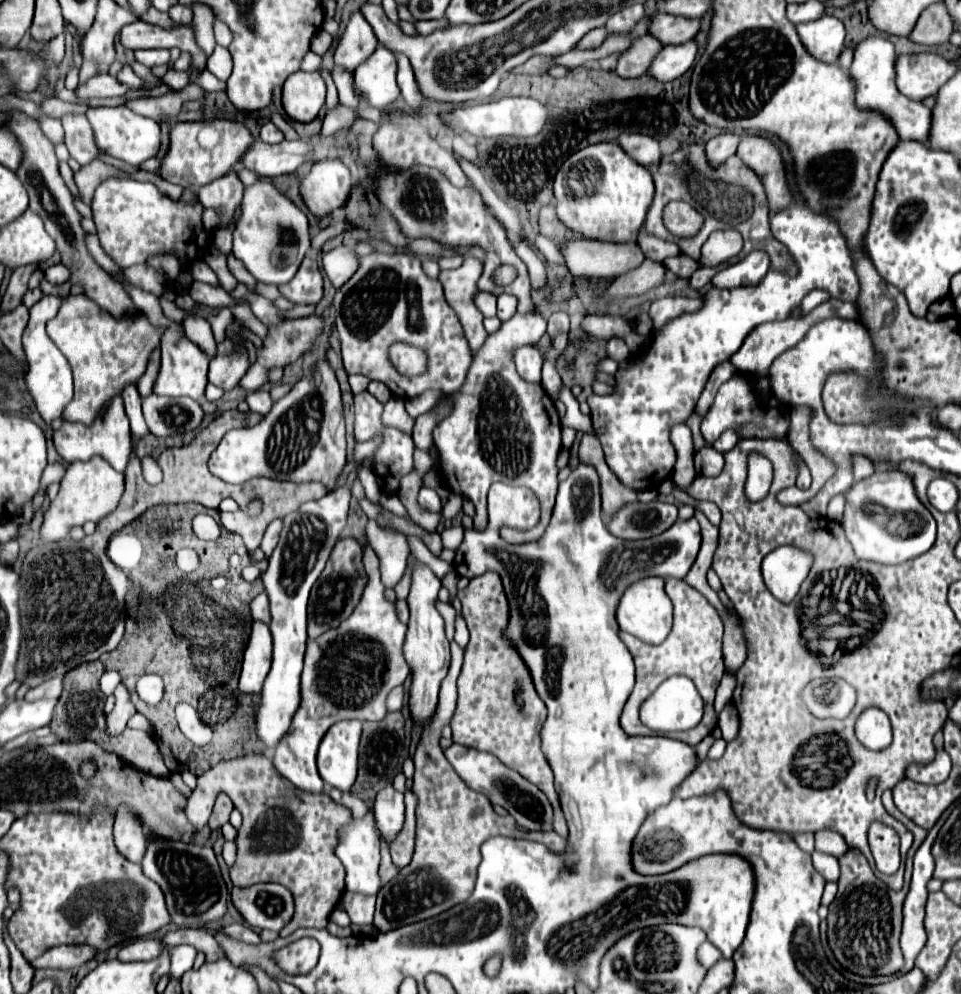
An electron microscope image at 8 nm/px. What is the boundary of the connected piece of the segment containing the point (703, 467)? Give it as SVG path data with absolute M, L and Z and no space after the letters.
M704 446L696 452L694 462L696 462L696 472L698 474L716 476L716 474L720 474L720 470L724 466L724 456L720 452L716 452L712 446Z

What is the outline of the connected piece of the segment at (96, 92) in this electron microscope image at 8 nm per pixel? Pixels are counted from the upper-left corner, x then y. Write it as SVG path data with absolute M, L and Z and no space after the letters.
M108 74L94 76L84 86L76 88L78 98L92 98L92 96L98 96L98 98L120 98L120 96L126 96L128 92L130 92L128 86L120 84L116 78L112 78Z

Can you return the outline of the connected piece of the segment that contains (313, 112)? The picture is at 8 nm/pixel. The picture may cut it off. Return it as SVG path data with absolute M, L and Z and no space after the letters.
M296 72L282 86L282 106L290 120L312 122L326 100L326 84L320 72Z

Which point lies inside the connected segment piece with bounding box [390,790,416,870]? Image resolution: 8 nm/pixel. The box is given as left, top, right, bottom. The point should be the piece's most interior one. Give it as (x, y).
(403, 848)

